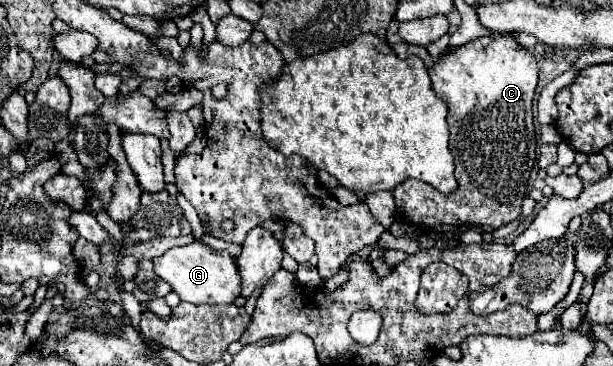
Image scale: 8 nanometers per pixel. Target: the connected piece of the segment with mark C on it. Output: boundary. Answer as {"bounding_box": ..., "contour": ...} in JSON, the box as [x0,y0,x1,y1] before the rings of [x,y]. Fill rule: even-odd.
{"bounding_box":[394,35,538,229],"contour":[[[492,35],[470,41],[460,49],[442,53],[440,59],[430,67],[432,89],[448,105],[448,125],[450,125],[450,149],[454,149],[456,159],[456,181],[458,189],[444,195],[434,191],[428,183],[406,179],[394,189],[394,201],[398,215],[412,225],[422,229],[436,229],[440,225],[486,225],[502,227],[512,223],[522,213],[522,201],[528,195],[528,179],[536,159],[536,133],[532,125],[532,99],[538,83],[538,65],[532,53],[520,47],[510,35]]]}

